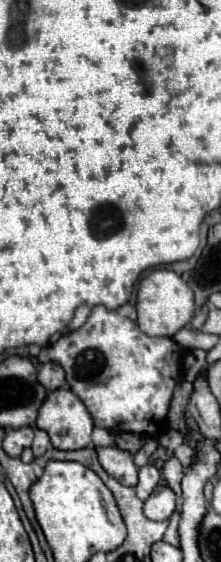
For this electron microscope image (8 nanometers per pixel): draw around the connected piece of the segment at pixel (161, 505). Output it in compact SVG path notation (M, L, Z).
M158 485L154 493L144 501L144 515L152 521L166 521L176 509L176 495L170 487Z

